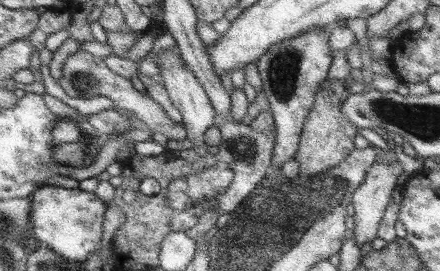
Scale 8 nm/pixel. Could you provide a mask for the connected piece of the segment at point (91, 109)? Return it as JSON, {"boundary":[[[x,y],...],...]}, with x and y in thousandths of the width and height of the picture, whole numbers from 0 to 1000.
{"boundary":[[[91,240],[91,269],[95,269],[95,306],[100,306],[100,343],[141,373],[145,387],[164,395],[182,432],[177,446],[191,446],[200,439],[205,424],[218,424],[227,410],[255,410],[259,402],[259,380],[241,358],[205,358],[205,365],[177,365],[177,358],[155,358],[145,343],[145,328],[109,277],[109,247],[105,240]]]}

